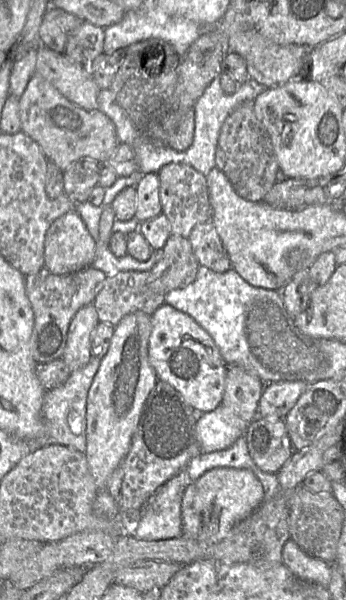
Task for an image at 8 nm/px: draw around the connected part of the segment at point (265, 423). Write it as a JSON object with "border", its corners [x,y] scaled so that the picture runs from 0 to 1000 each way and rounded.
{"border":[[[743,693],[708,727],[723,760],[763,787],[801,790],[850,755],[821,697]]]}

